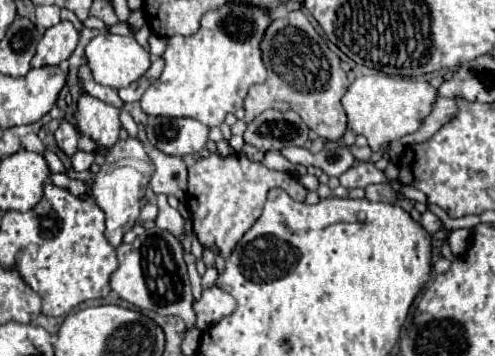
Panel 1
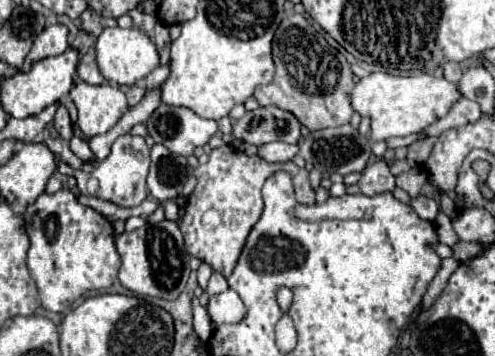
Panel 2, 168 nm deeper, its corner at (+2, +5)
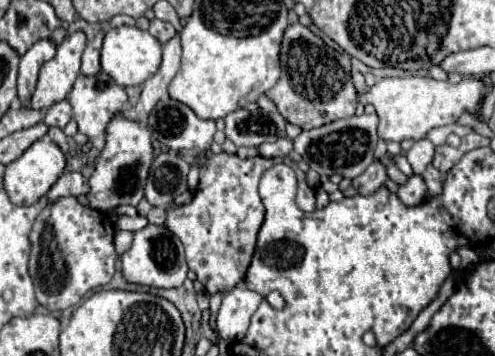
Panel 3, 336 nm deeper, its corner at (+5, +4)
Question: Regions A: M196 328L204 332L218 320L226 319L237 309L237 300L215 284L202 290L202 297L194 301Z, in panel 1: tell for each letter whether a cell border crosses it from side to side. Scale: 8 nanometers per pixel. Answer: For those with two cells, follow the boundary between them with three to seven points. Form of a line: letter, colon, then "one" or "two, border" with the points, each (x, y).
A: one

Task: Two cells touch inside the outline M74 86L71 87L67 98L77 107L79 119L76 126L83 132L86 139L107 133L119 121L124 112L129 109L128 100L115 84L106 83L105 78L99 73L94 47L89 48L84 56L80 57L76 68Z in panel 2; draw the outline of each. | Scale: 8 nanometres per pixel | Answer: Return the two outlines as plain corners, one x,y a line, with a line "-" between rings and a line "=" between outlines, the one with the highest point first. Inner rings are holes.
94,47
89,48
84,56
80,57
76,68
76,78
91,84
100,86
106,84
105,78
99,73
=
75,80
74,86
71,87
67,98
73,101
77,107
79,119
76,126
83,132
86,139
107,133
119,121
124,112
129,109
128,100
115,84
106,83
100,86
92,86
83,80

